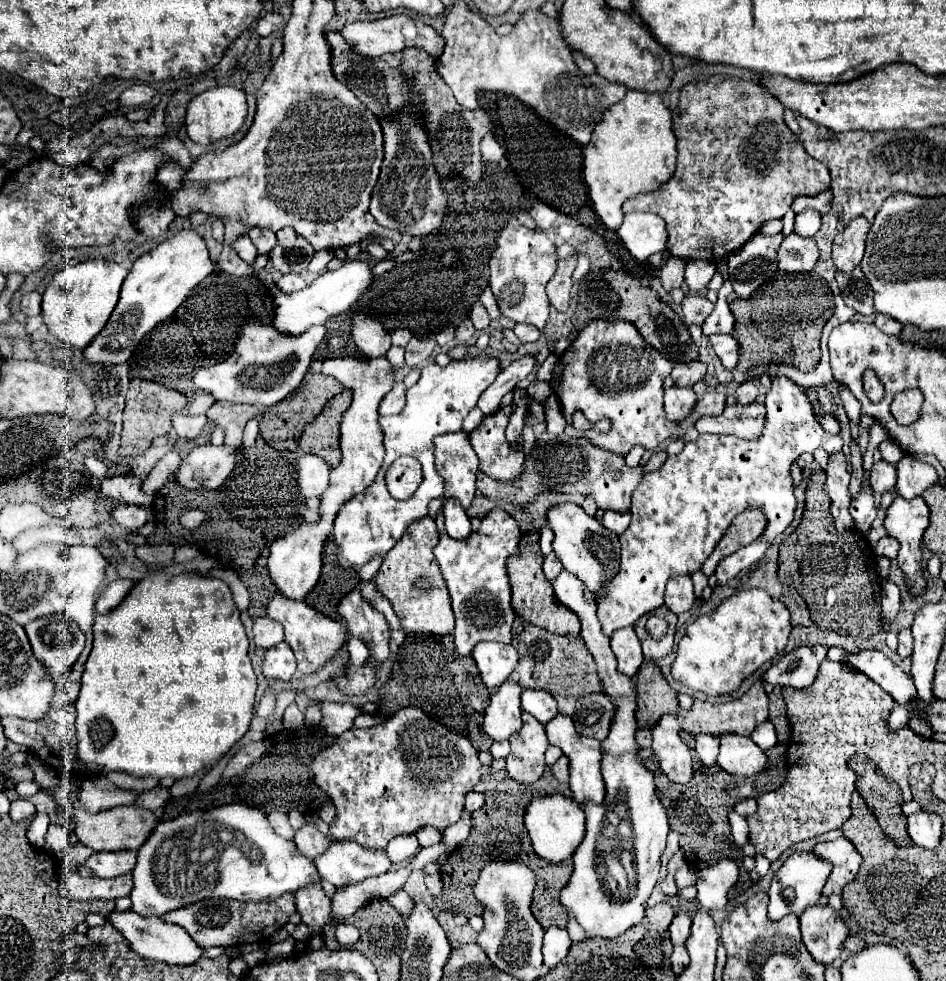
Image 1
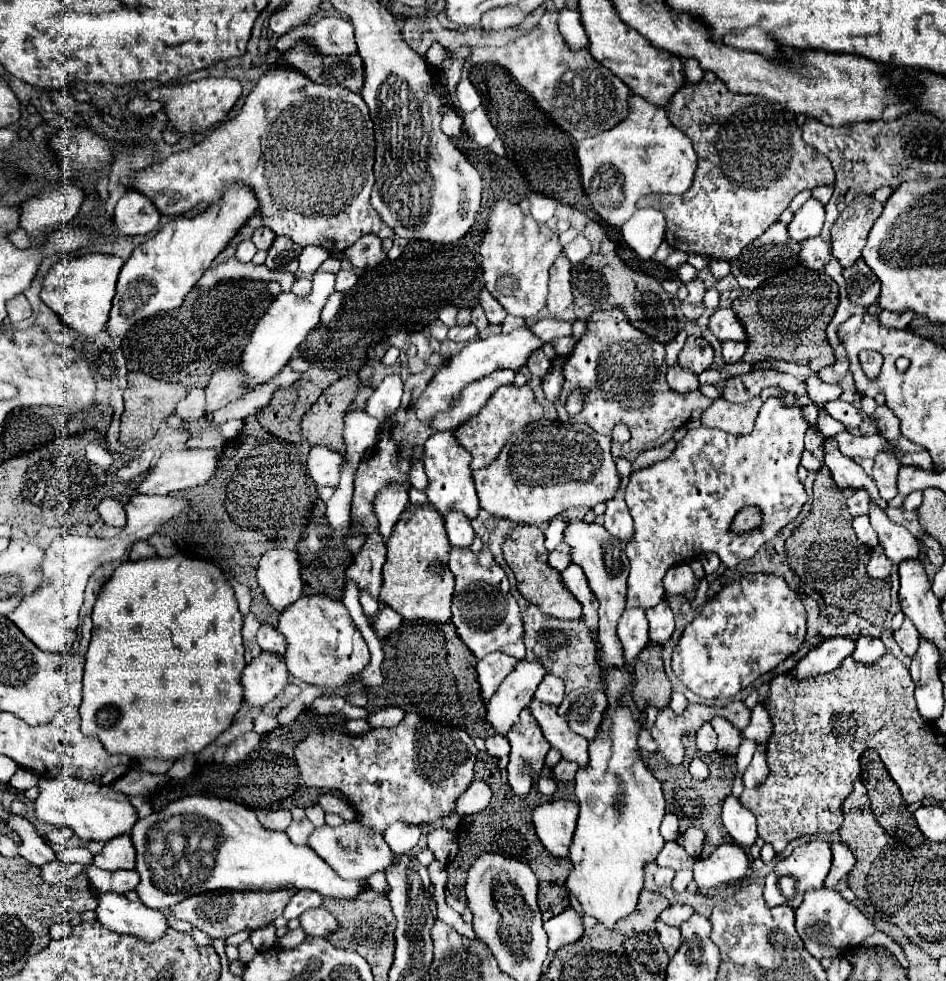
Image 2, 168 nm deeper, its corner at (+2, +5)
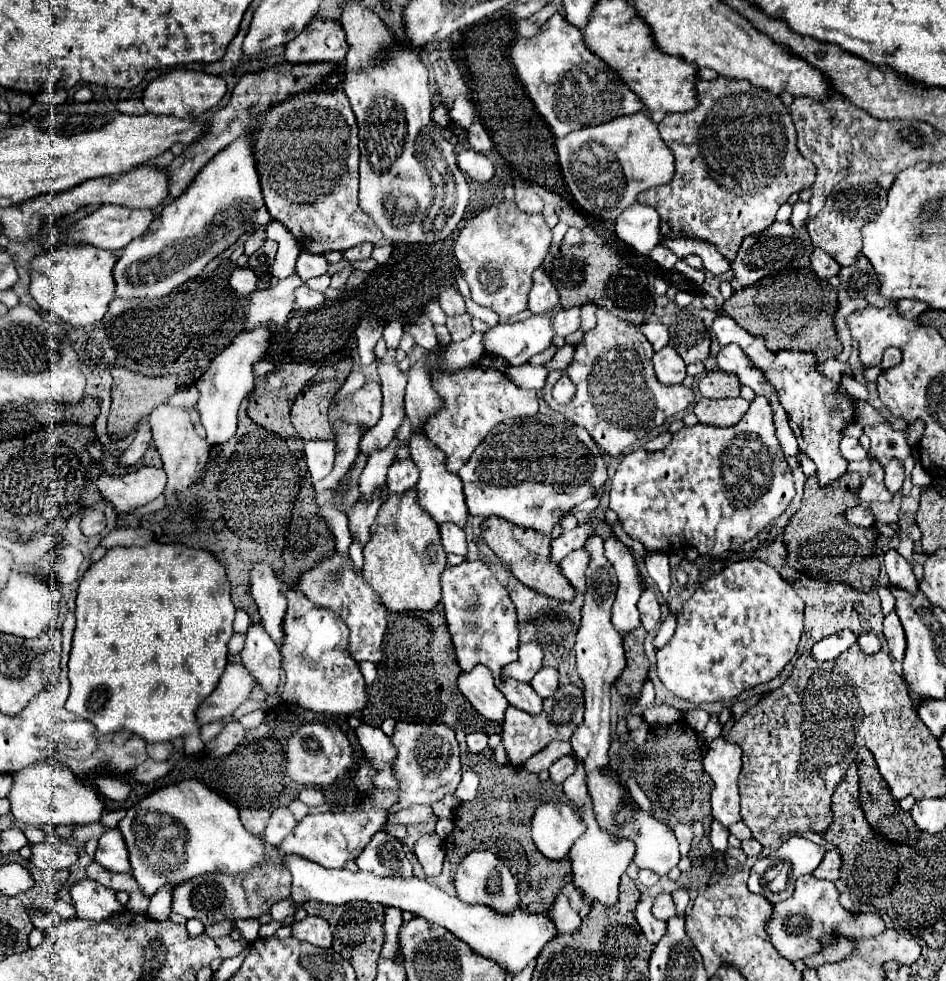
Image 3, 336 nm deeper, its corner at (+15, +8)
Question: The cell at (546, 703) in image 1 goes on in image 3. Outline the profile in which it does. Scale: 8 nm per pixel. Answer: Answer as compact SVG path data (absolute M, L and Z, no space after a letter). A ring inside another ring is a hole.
M541 668L535 678L531 680L531 688L541 696L541 698L549 698L555 694L559 682L557 682L557 670L555 668Z

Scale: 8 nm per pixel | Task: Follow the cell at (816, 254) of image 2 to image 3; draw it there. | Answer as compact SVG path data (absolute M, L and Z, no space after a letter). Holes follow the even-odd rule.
M813 248L813 252L811 252L811 268L815 270L815 274L819 278L831 278L831 276L835 276L839 272L841 266L827 252L823 252L821 248Z

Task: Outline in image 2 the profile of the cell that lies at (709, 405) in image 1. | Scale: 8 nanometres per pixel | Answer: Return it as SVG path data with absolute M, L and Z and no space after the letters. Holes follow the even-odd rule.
M620 309L598 311L588 317L588 331L576 343L574 351L564 363L564 385L556 401L556 411L562 421L590 425L596 433L612 437L612 429L618 423L628 425L632 437L628 443L612 441L612 455L625 457L631 463L640 449L656 441L662 433L682 427L694 411L704 411L712 405L712 399L700 391L676 393L666 383L666 357L664 345L650 339L644 331L630 325ZM574 389L588 389L584 397L584 409L578 415L566 413L566 399Z

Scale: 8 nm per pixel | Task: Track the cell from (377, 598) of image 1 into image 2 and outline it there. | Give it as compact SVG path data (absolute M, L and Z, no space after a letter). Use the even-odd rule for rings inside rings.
M384 605L380 611L376 611L372 615L372 621L370 621L378 639L386 639L392 631L396 631L400 627L400 623L402 623L402 615L398 615L388 605Z

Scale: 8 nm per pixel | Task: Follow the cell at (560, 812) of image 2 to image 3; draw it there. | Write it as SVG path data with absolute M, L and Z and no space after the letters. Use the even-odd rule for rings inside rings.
M547 802L535 810L531 830L539 852L549 860L561 860L581 836L585 824L581 824L575 808L561 802Z

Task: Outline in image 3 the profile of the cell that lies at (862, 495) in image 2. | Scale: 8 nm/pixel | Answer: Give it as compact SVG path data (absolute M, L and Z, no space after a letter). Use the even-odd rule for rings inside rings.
M855 506L855 508L849 508L845 510L845 518L855 524L855 526L863 526L863 528L869 528L875 524L875 516L869 508L863 508L863 506Z

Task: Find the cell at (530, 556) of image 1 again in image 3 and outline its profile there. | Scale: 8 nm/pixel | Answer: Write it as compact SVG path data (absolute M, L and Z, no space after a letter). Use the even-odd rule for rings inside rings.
M487 518L483 522L483 540L497 554L503 566L509 568L509 572L527 588L561 602L571 602L575 598L573 586L561 576L561 572L557 572L557 564L549 562L551 538L547 534L509 524L507 520L501 518Z

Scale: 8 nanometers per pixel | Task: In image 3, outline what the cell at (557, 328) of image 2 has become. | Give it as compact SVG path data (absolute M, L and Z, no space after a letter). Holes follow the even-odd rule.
M579 308L555 310L553 318L551 318L551 326L553 326L555 336L561 336L561 338L575 332L579 328Z

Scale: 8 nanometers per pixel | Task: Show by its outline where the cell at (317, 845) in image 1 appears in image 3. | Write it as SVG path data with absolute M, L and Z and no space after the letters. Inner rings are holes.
M277 808L273 814L271 814L271 820L265 828L265 840L279 848L281 846L281 840L297 826L297 820L293 818L293 814L287 810L287 808Z

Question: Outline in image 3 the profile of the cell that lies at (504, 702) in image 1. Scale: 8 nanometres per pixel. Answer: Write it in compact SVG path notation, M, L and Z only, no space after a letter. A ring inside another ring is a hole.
M521 644L519 646L519 658L507 666L503 666L501 676L519 680L519 682L531 682L531 678L541 670L543 652L539 644Z

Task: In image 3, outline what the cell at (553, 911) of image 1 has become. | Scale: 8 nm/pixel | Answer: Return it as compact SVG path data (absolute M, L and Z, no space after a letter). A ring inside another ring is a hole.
M463 746L461 764L463 770L477 772L481 776L481 784L477 798L461 804L455 812L455 830L445 840L447 856L467 856L473 850L493 852L497 858L503 858L513 876L517 876L521 908L527 912L547 912L561 888L571 882L571 862L569 858L549 860L535 848L531 840L531 816L539 802L561 800L571 804L565 798L563 788L553 780L539 782L537 774L527 772L523 766L499 766L491 748L485 748L481 754L473 754Z

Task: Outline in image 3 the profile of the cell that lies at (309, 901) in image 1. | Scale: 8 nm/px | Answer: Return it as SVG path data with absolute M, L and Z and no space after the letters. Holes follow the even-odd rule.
M307 916L303 920L297 920L291 924L293 936L305 942L311 942L321 948L331 946L331 932L329 932L329 922L321 916Z

